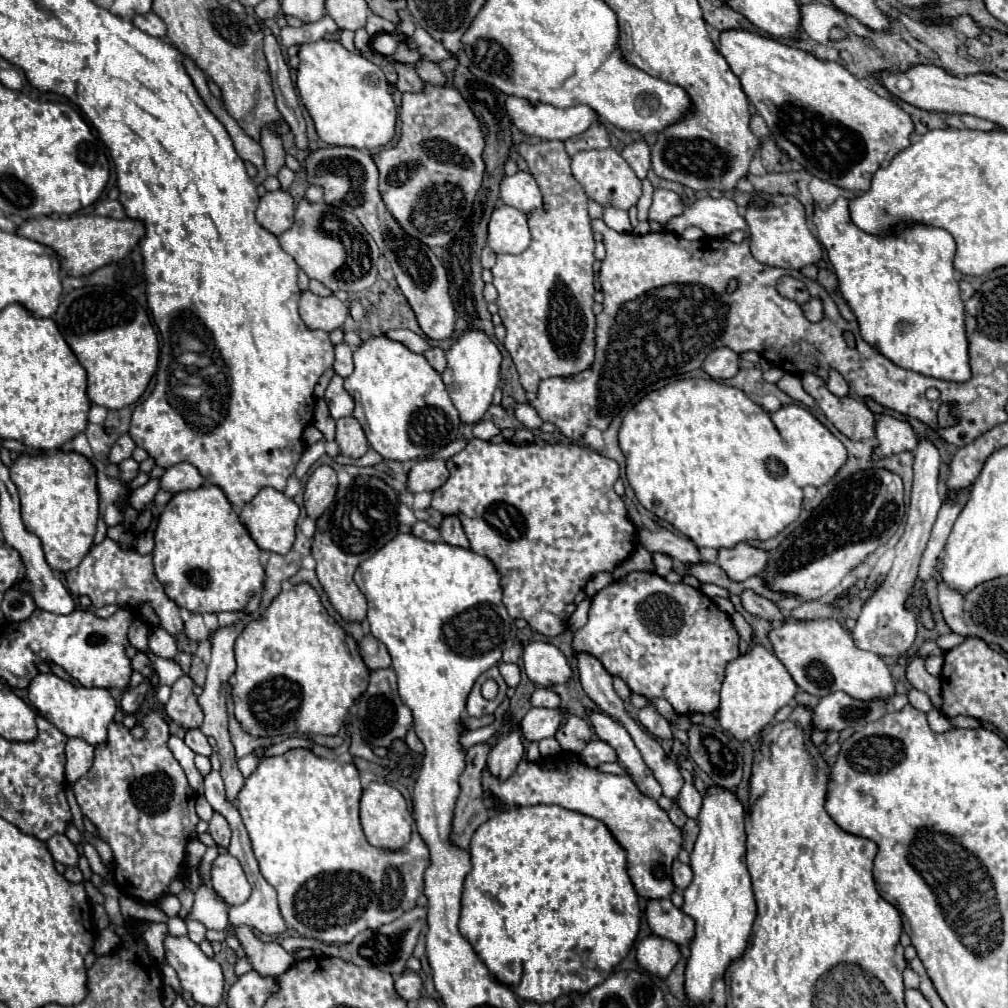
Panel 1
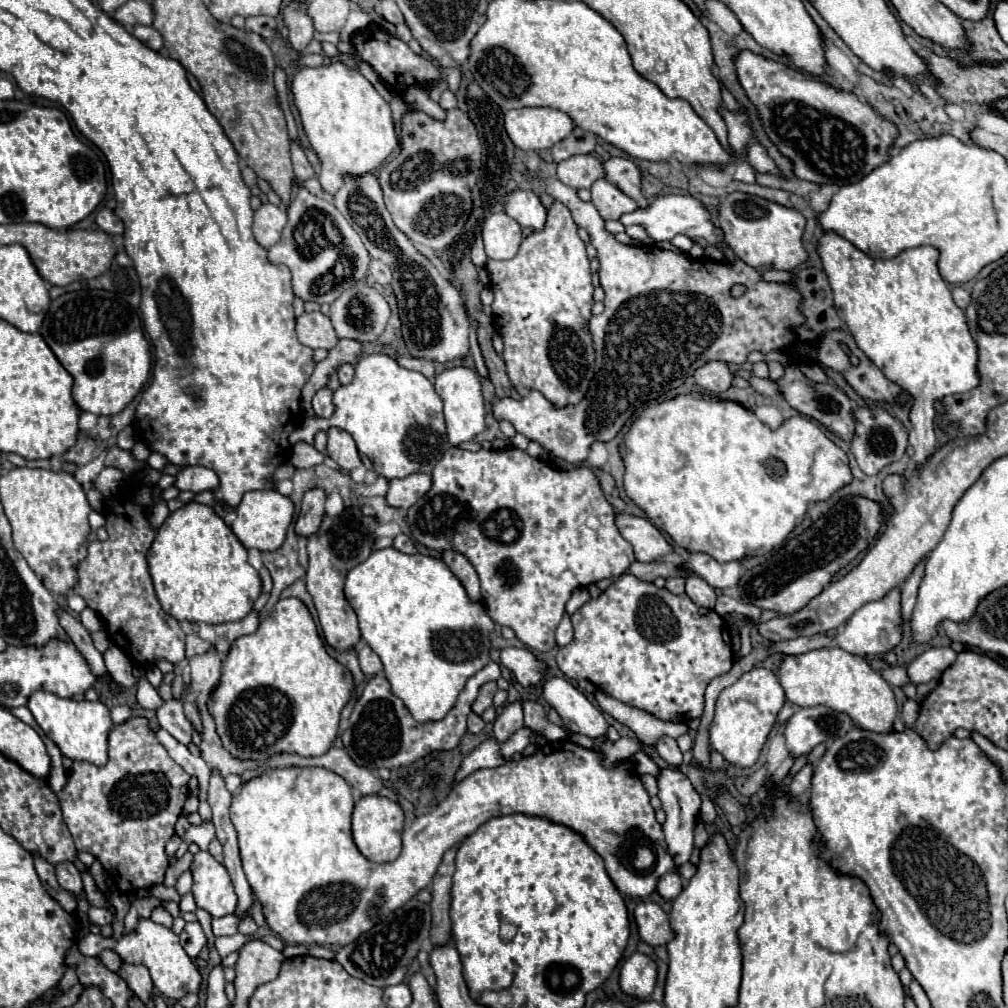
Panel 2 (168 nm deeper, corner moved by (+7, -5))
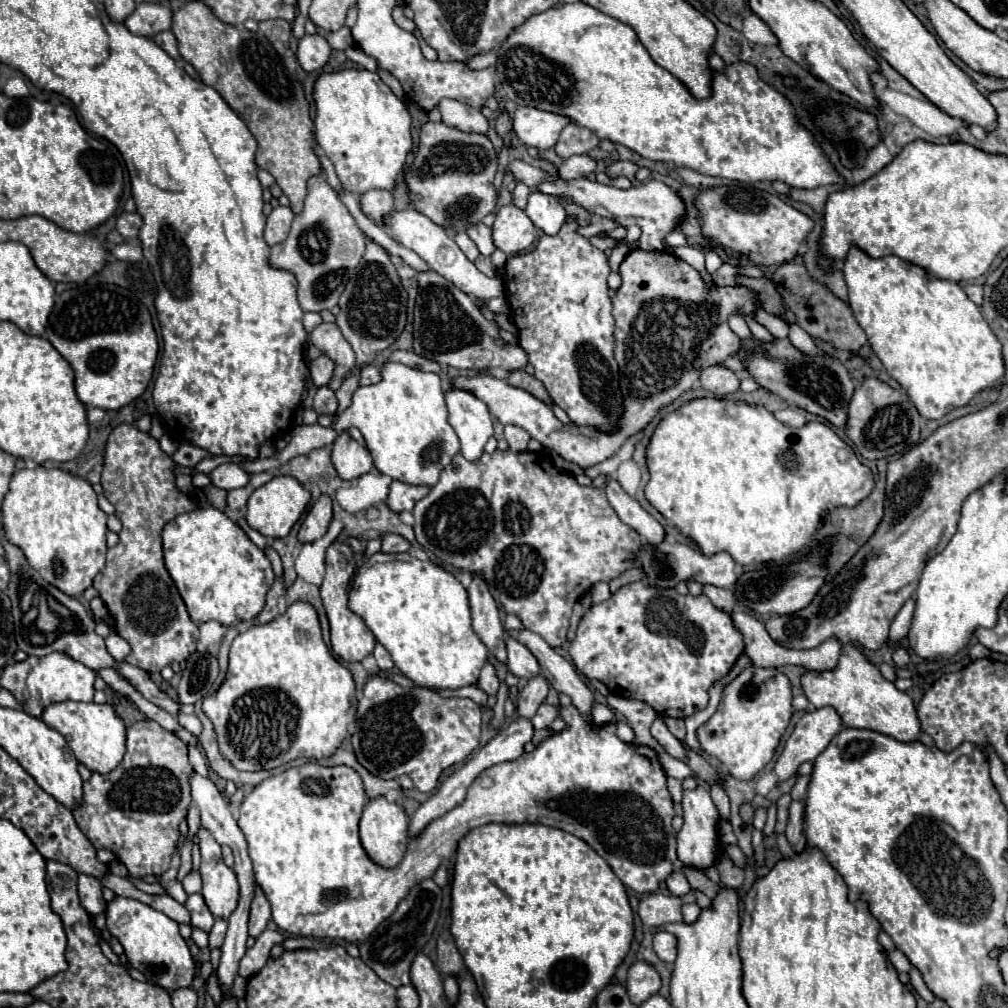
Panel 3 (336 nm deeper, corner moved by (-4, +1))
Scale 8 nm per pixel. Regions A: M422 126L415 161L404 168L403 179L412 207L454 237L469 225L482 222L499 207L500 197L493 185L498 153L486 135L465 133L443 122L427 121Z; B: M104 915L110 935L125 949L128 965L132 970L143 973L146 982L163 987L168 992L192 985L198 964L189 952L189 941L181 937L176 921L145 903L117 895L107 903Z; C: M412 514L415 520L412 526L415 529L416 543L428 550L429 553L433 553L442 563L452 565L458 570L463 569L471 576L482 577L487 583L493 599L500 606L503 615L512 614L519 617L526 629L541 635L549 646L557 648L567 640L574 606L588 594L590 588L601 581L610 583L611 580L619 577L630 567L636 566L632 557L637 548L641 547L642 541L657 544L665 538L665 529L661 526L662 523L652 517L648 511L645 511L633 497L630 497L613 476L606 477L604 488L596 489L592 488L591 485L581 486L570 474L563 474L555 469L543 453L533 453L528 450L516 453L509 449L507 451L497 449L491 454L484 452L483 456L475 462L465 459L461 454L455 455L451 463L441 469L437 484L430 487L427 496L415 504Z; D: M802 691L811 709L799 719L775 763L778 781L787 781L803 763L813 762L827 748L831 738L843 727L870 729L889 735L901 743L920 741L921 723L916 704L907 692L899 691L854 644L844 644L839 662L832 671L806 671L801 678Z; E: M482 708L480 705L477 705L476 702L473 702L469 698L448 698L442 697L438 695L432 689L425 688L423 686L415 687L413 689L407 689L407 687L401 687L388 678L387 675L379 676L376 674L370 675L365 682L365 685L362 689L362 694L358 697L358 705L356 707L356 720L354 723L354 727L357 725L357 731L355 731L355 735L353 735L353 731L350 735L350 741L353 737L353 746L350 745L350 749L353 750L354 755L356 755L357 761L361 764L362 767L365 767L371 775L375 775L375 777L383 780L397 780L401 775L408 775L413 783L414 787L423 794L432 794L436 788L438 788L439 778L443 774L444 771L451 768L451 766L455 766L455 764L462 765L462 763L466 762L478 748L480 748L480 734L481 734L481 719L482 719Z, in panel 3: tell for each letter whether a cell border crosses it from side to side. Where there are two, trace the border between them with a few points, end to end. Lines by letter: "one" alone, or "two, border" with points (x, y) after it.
A: one
B: one
C: two, border (604, 488), (605, 497), (615, 514), (624, 523), (628, 524), (643, 540)
D: two, border (811, 709), (814, 707), (830, 706), (840, 718), (843, 726)
E: one

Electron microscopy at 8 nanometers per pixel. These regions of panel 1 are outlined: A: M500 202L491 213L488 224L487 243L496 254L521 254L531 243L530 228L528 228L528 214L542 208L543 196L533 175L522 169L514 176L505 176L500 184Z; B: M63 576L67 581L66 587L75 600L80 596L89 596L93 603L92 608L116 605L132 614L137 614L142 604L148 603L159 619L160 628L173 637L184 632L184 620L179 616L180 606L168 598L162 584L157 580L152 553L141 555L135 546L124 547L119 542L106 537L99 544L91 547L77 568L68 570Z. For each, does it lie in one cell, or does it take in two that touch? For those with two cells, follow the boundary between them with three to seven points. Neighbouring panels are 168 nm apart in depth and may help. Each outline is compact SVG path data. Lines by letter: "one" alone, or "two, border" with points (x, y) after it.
A: two, border (501, 204), (511, 205), (527, 214)
B: one

